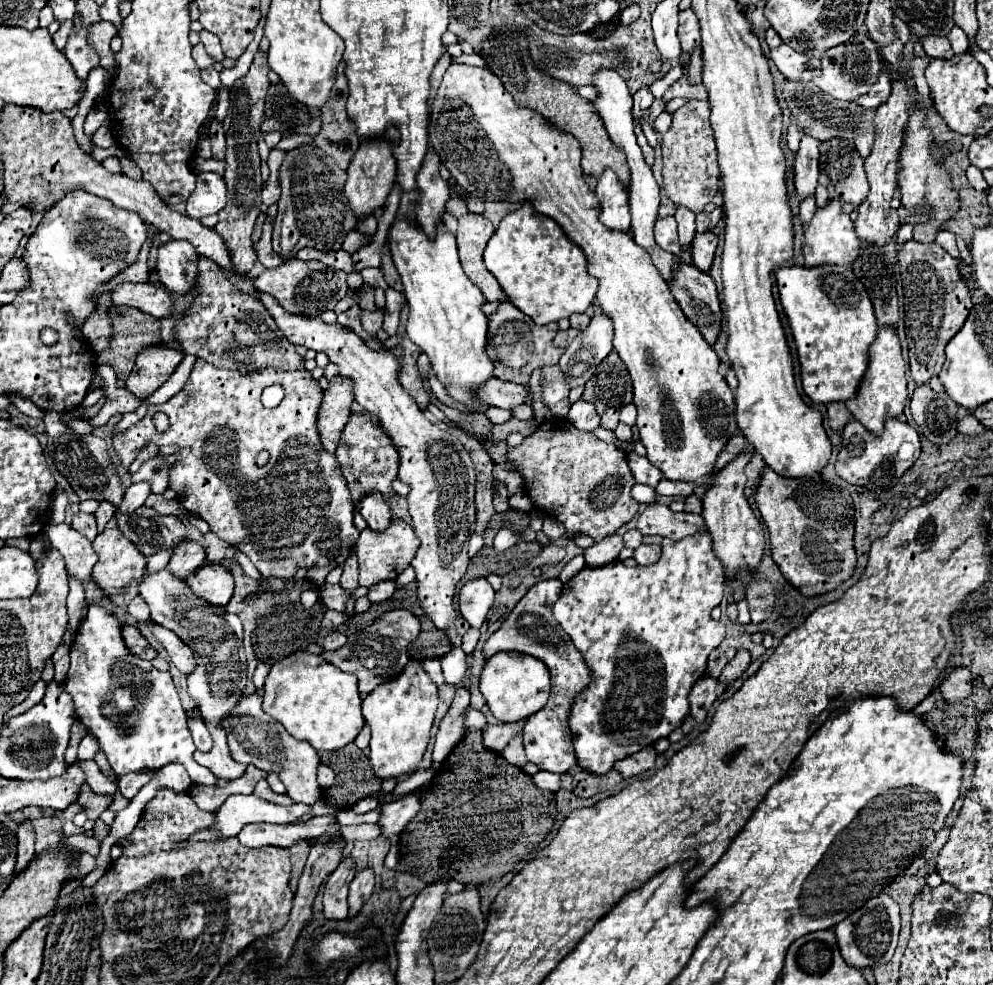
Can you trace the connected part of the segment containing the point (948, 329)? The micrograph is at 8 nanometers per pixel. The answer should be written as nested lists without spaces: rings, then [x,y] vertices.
[[[912,238],[898,246],[896,254],[904,290],[904,320],[910,370],[914,382],[920,386],[926,384],[930,376],[940,372],[944,364],[944,346],[962,328],[972,308],[972,300],[966,284],[958,274],[958,260],[938,244],[922,244]]]

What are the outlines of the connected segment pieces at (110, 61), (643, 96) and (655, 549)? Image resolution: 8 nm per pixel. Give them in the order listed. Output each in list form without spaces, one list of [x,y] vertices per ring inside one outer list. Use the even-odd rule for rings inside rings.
[[[96,22],[88,28],[88,44],[100,56],[100,66],[106,70],[114,70],[114,56],[110,50],[110,40],[116,36],[116,26],[112,22]]]
[[[648,86],[638,88],[638,92],[632,96],[634,98],[634,118],[642,118],[642,112],[654,102],[654,96]]]
[[[642,544],[642,546],[638,546],[636,550],[634,550],[634,560],[638,562],[638,564],[652,564],[652,562],[656,562],[658,558],[660,558],[660,546],[656,546],[656,544]]]

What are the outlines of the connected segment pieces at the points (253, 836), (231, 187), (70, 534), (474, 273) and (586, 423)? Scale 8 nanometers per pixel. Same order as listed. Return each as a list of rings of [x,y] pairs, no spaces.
[[[316,816],[308,822],[294,822],[294,824],[246,824],[238,834],[238,840],[248,848],[262,848],[262,846],[284,846],[290,848],[298,840],[314,840],[322,832],[328,830],[334,816]]]
[[[256,54],[254,62],[246,76],[242,76],[232,88],[230,88],[230,110],[226,120],[222,122],[222,128],[226,130],[226,172],[224,182],[228,188],[228,204],[218,214],[218,224],[214,230],[224,238],[226,248],[230,250],[232,264],[240,274],[246,274],[252,270],[256,262],[256,250],[254,242],[250,240],[252,226],[260,214],[262,198],[262,178],[260,178],[260,158],[258,158],[258,138],[260,122],[264,118],[264,98],[270,86],[270,80],[266,76],[268,62],[264,54]]]
[[[68,524],[48,526],[46,534],[50,538],[50,544],[64,556],[68,574],[78,582],[86,582],[98,560],[92,542]]]
[[[466,214],[458,220],[458,254],[460,254],[460,262],[462,268],[466,272],[466,276],[482,290],[484,298],[488,302],[506,302],[506,294],[500,290],[498,280],[486,270],[484,260],[482,260],[482,252],[488,244],[488,240],[494,234],[494,226],[488,218],[480,216],[480,214]]]
[[[574,402],[570,406],[570,412],[568,412],[568,420],[578,428],[578,430],[594,430],[598,424],[600,424],[600,416],[596,414],[596,408],[594,404],[590,402]]]

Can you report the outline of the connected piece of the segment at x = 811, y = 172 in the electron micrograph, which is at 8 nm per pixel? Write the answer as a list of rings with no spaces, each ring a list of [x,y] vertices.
[[[802,136],[794,160],[794,184],[800,200],[814,194],[818,186],[818,160],[820,160],[820,140],[812,136]]]

